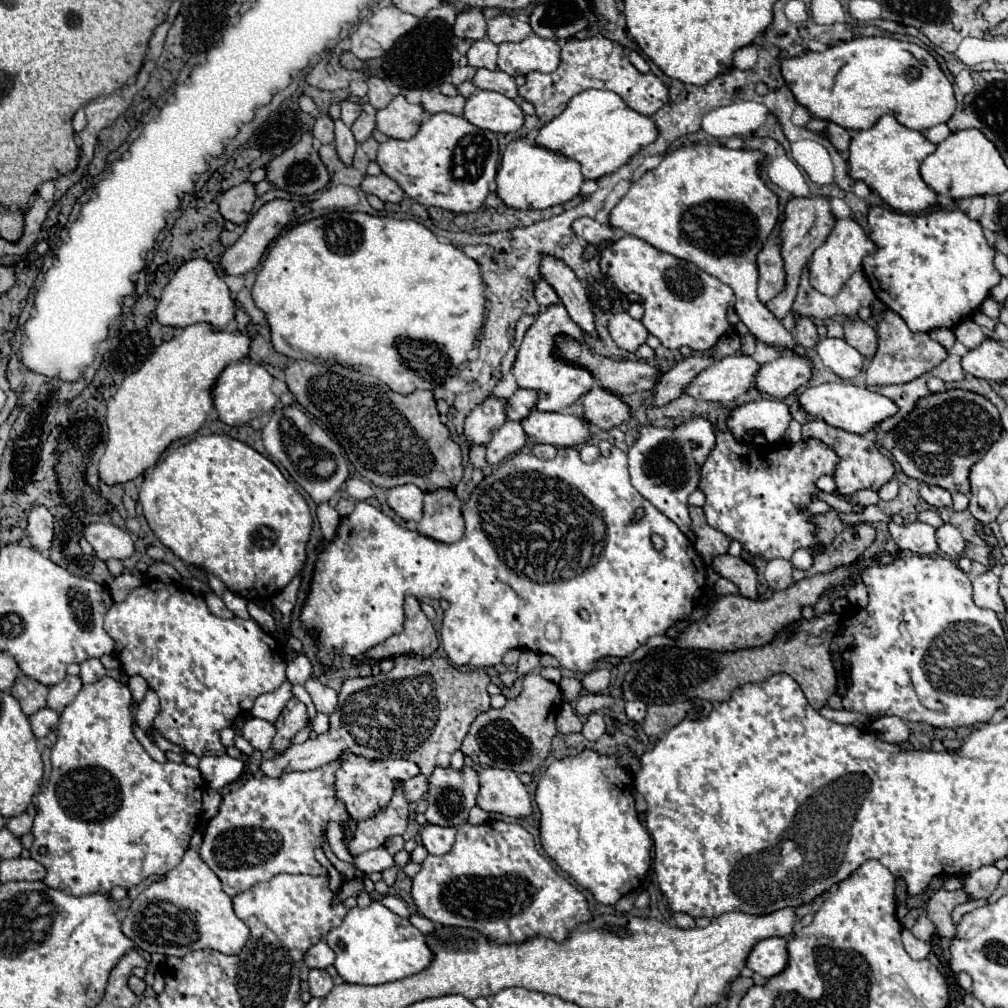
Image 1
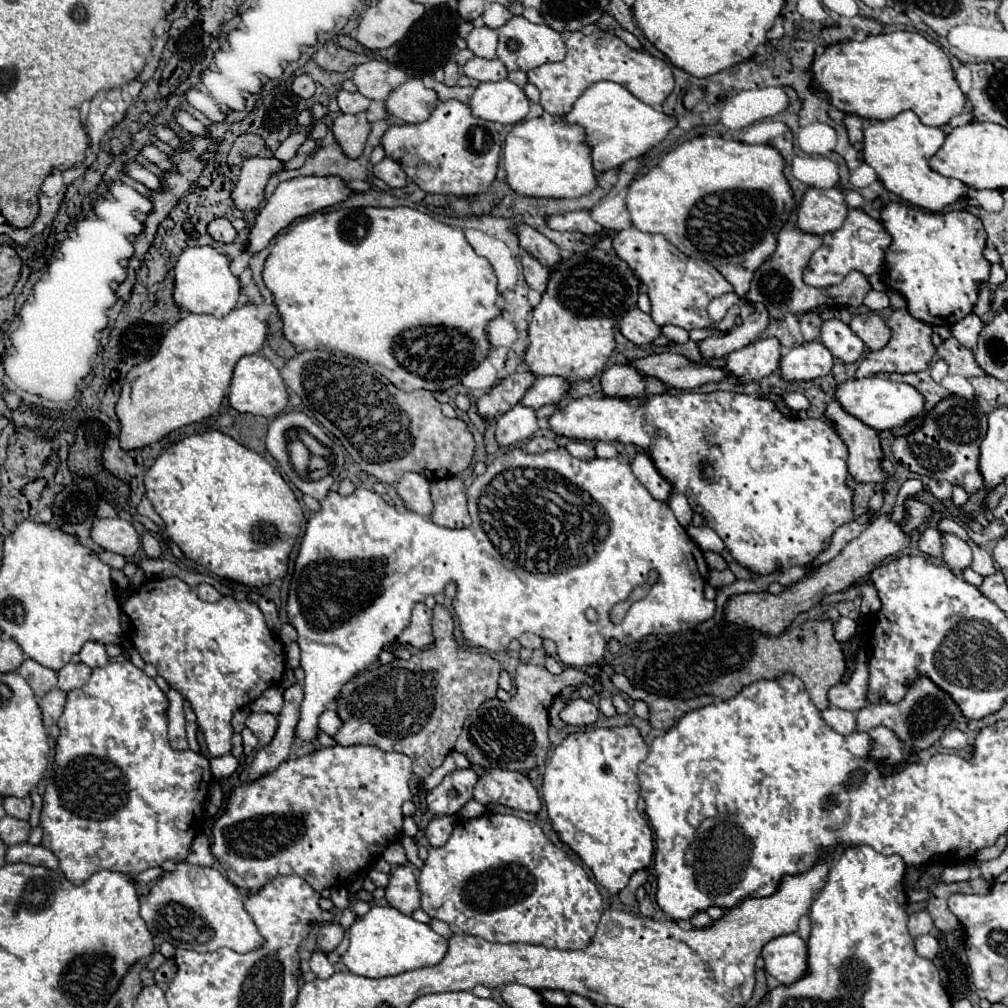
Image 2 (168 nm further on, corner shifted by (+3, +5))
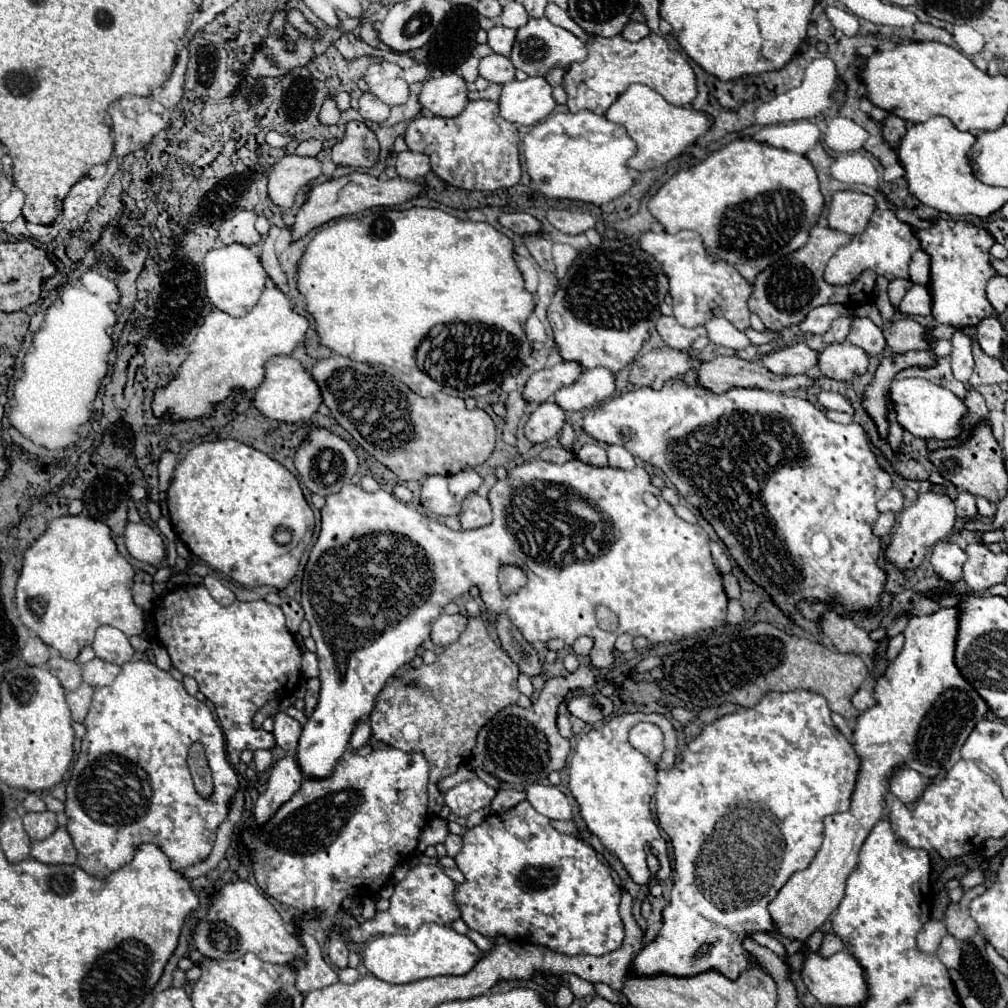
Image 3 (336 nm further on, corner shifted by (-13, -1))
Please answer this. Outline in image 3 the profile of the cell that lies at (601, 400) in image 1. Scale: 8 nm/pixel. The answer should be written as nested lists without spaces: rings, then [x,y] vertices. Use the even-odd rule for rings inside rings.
[[[670,347],[648,351],[640,355],[630,369],[630,383],[636,387],[660,389],[668,379],[676,379],[682,373],[688,373],[694,365],[694,357],[686,351],[676,351]]]

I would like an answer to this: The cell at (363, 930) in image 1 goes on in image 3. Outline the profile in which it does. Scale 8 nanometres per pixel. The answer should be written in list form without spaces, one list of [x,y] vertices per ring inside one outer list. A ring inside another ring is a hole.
[[[424,923],[410,935],[378,935],[368,941],[362,955],[366,969],[386,983],[412,983],[438,975],[466,975],[480,959],[482,951],[468,935],[460,935],[452,927],[436,923]]]

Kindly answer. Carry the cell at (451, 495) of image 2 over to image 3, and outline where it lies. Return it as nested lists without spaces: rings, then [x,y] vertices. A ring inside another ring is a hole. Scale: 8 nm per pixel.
[[[476,493],[468,495],[462,503],[460,523],[464,529],[476,529],[492,523],[492,509],[486,497],[480,497]]]

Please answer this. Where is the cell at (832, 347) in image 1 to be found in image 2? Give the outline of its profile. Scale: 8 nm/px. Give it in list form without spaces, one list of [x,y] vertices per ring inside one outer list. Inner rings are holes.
[[[838,319],[824,321],[820,341],[832,351],[834,359],[840,363],[854,363],[864,351],[864,343],[850,331],[850,327]]]

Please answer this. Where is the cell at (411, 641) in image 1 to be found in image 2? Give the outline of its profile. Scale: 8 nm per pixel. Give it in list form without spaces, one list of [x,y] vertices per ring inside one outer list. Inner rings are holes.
[[[416,603],[412,609],[410,625],[400,633],[396,641],[400,645],[410,645],[414,649],[424,649],[432,645],[434,637],[430,629],[430,619],[432,619],[432,609],[428,609],[424,603]]]

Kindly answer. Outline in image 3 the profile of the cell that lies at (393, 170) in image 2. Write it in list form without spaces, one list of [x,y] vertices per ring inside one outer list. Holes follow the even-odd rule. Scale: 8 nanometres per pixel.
[[[402,151],[396,159],[396,171],[404,179],[420,179],[430,171],[430,161],[426,153]]]

